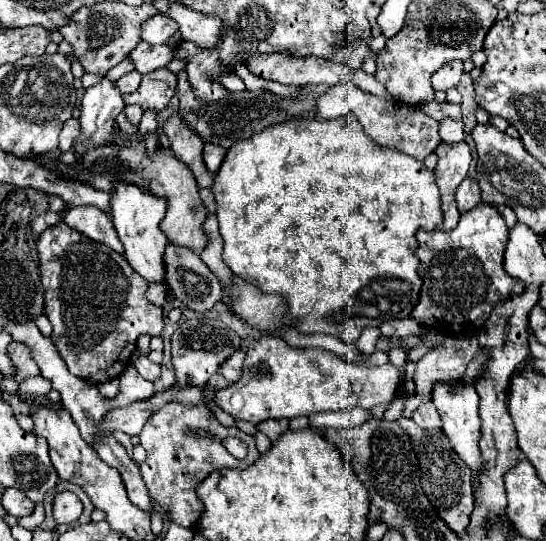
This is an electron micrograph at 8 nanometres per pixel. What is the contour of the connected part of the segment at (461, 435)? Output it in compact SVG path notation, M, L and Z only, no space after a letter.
M435 383L433 385L433 403L443 419L443 433L447 433L453 451L463 459L463 463L473 471L473 477L477 479L483 471L483 457L481 457L481 449L479 449L481 419L479 419L479 395L477 395L475 387L463 389L463 385Z

